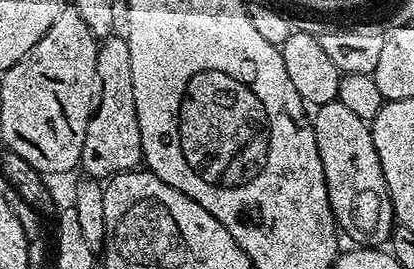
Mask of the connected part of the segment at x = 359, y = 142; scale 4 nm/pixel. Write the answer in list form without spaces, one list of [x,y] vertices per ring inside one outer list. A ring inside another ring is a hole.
[[[337,101],[314,107],[312,122],[337,230],[354,242],[351,244],[365,245],[370,249],[381,248],[382,242],[391,238],[390,230],[396,227],[396,220],[384,171],[380,169],[380,157],[372,141],[370,123],[356,117],[356,113],[351,113]]]

